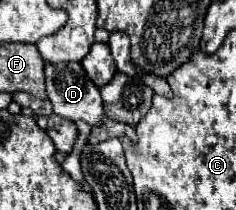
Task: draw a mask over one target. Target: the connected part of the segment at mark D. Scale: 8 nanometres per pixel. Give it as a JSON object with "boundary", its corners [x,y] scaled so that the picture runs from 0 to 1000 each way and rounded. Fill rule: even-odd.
{"boundary":[[[280,295],[280,305],[195,305],[195,438],[229,505],[229,543],[288,562],[288,571],[356,571],[381,600],[415,600],[441,562],[432,467],[415,410],[364,362],[339,295]]]}

